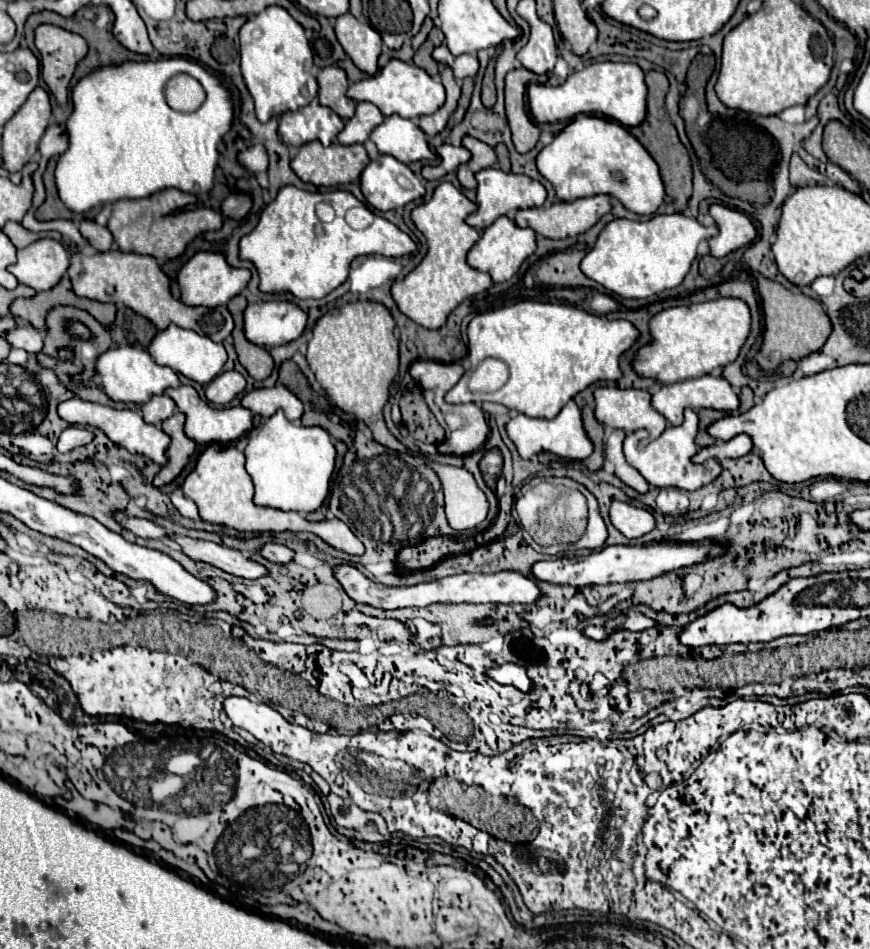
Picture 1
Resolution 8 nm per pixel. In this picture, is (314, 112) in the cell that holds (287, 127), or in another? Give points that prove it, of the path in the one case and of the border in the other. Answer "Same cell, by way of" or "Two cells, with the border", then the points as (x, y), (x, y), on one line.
Same cell, by way of (309, 133)

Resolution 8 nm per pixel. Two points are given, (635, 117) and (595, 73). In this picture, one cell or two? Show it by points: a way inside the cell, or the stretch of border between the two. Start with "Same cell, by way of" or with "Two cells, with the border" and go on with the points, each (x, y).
Same cell, by way of (614, 98)

